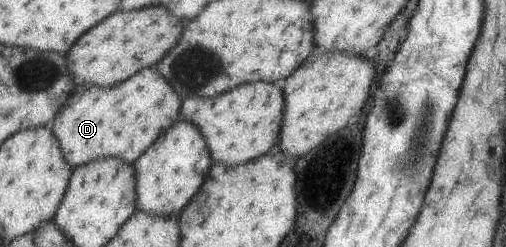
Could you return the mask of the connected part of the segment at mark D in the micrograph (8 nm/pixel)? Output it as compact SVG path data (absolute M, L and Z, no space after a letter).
M154 69L134 73L110 87L78 85L54 117L52 133L60 143L62 155L70 167L82 165L96 157L116 157L134 163L168 126L176 121L180 97Z

